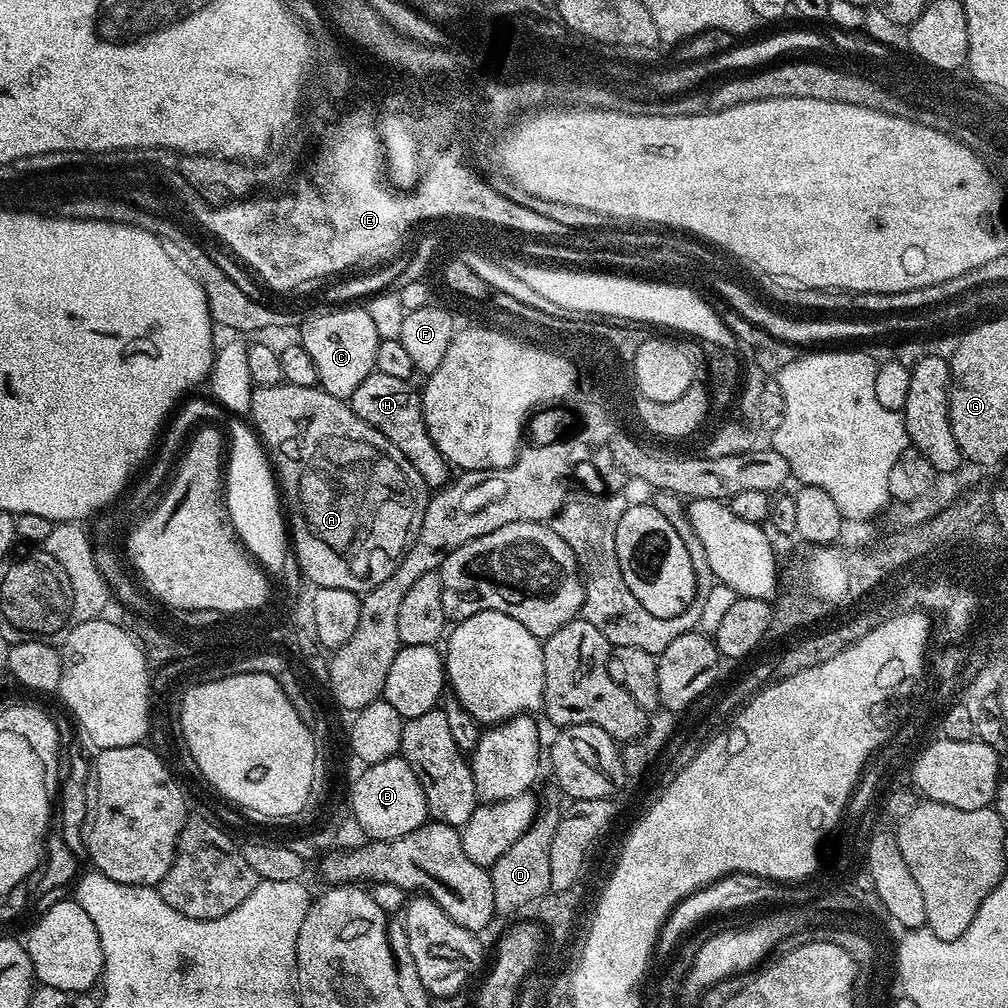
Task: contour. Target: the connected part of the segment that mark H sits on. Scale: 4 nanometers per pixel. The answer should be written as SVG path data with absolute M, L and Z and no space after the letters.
M374 371L366 378L366 382L362 382L362 386L358 386L358 390L354 390L350 403L354 414L358 414L362 422L381 432L387 440L394 442L394 446L398 446L398 450L402 450L410 466L414 466L414 470L422 474L429 489L439 490L449 483L450 465L448 459L438 450L438 446L434 446L426 430L422 396L417 389L415 392L412 386L402 378L390 378L386 374Z

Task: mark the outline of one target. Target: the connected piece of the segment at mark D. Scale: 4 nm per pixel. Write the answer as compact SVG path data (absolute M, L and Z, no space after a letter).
M548 804L545 808L543 805L537 811L530 830L526 830L526 834L522 834L522 838L518 838L518 842L514 842L514 846L510 846L510 850L506 850L506 854L502 854L502 858L492 864L490 871L497 913L512 912L527 904L535 905L550 892L550 842L554 842L554 830L558 830L561 815L561 805Z

